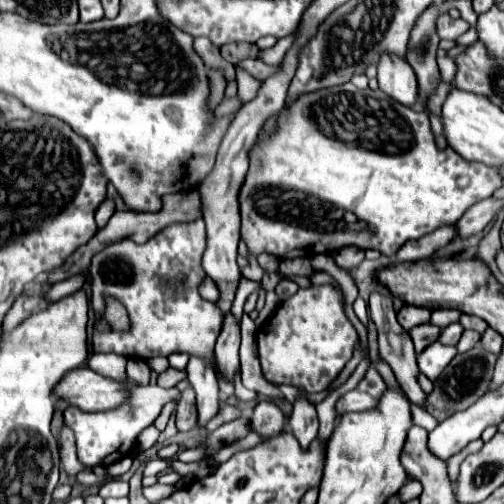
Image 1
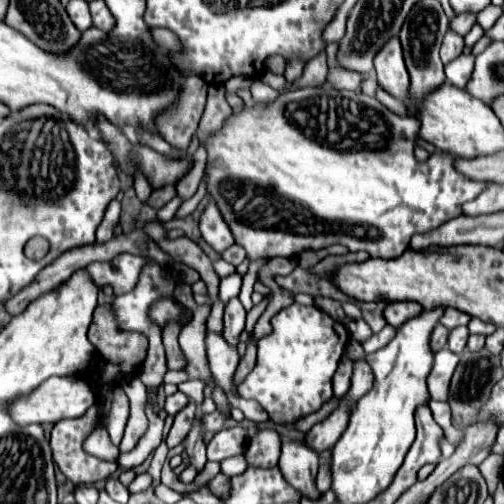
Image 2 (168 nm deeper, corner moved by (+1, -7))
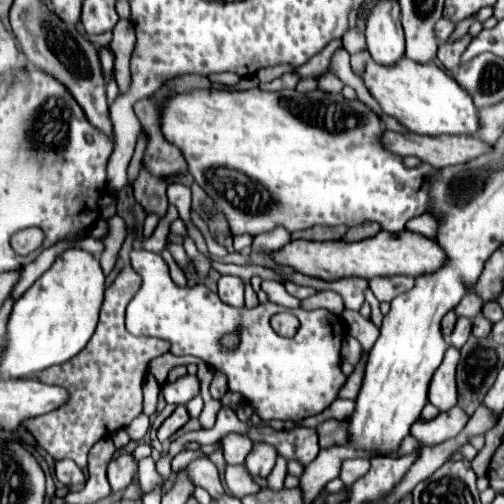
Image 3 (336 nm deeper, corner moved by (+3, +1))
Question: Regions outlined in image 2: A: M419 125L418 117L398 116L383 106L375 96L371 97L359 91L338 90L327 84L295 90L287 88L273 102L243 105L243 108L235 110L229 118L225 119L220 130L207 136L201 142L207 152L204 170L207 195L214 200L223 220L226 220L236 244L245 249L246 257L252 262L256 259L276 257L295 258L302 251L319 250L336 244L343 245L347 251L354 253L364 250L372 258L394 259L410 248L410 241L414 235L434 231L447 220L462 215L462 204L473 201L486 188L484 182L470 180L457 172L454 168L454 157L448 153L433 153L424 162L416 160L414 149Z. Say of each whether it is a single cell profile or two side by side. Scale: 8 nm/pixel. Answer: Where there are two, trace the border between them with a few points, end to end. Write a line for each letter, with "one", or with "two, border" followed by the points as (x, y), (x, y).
A: one

